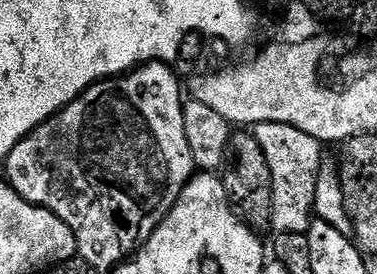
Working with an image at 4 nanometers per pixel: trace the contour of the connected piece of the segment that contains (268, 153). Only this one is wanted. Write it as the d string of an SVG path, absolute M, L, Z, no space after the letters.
M275 123L253 124L244 127L232 137L232 147L241 154L242 160L254 171L269 172L269 182L273 194L271 220L279 230L297 232L300 224L307 223L313 208L311 199L315 196L315 178L323 155L321 142L287 125Z

